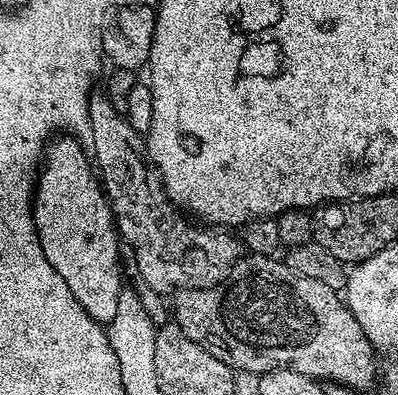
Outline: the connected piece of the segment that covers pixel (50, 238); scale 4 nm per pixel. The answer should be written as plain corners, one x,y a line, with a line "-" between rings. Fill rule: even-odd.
56,136
47,143
34,186
32,219
46,260
66,280
66,288
74,292
74,300
86,308
95,322
107,324
114,320
118,296
126,286
120,275
122,239
101,179
89,155
87,158
76,142
79,141
72,136

